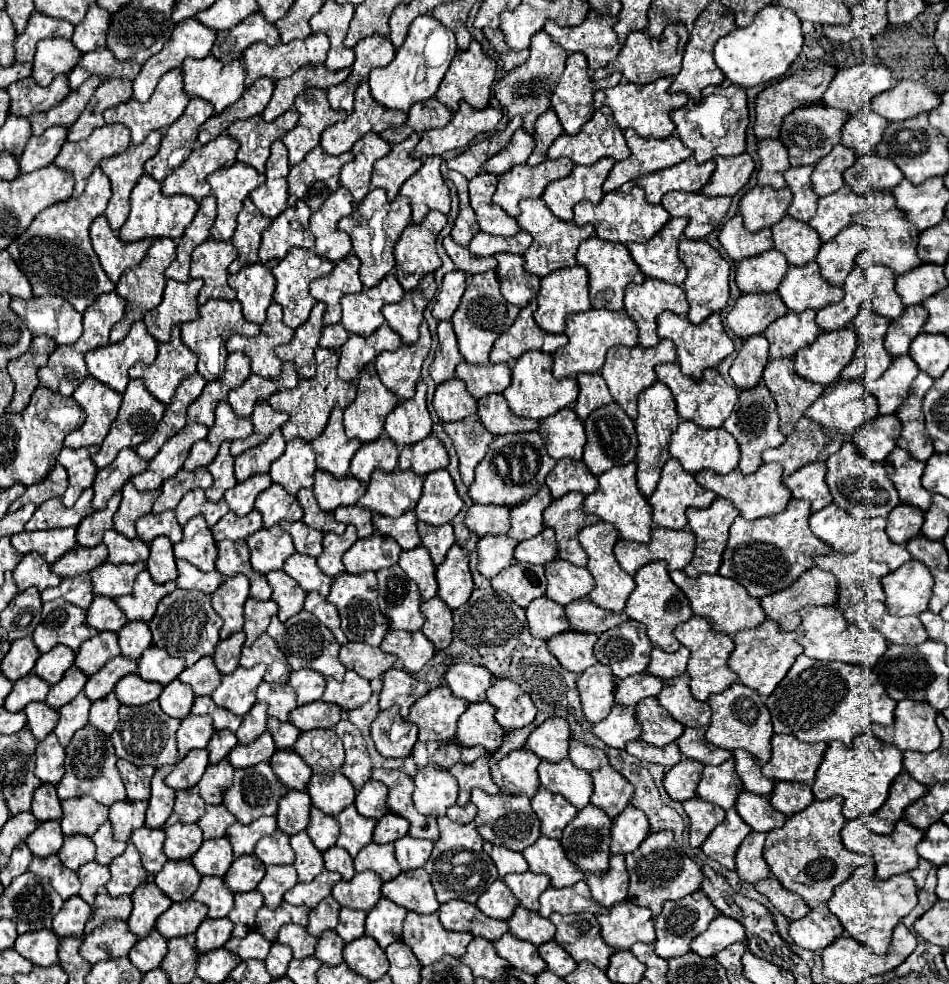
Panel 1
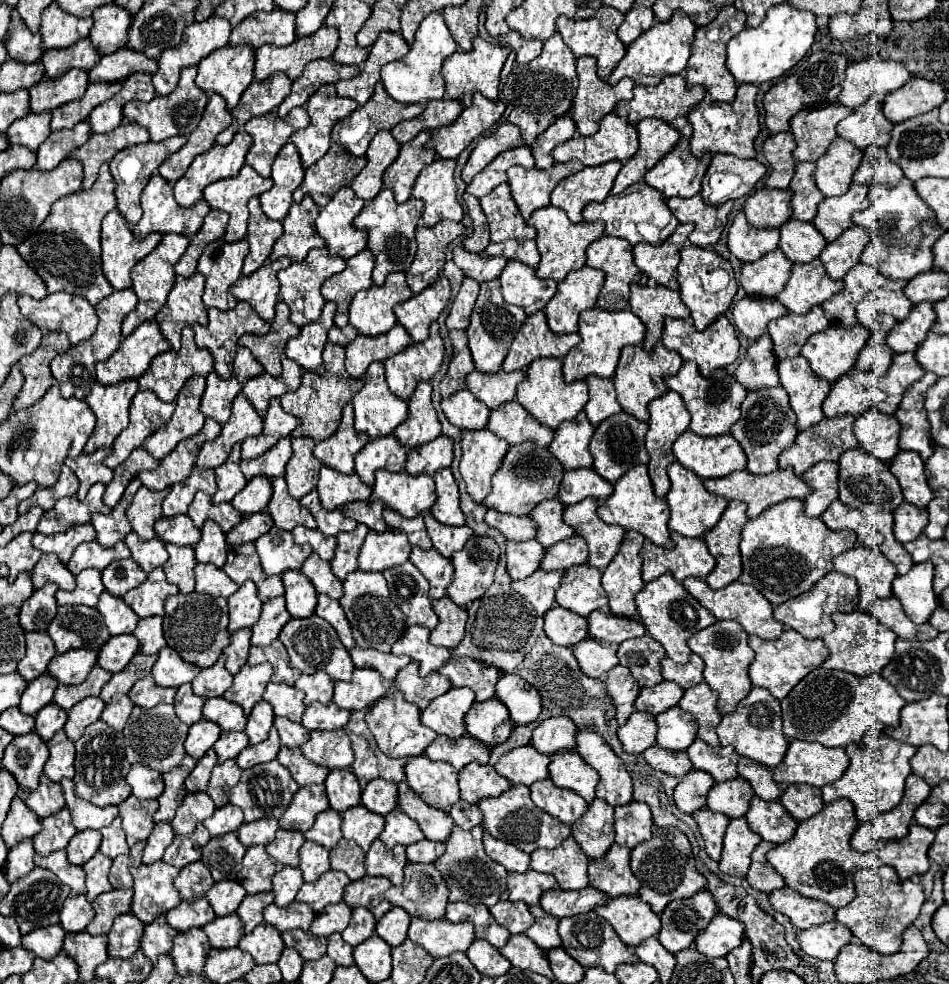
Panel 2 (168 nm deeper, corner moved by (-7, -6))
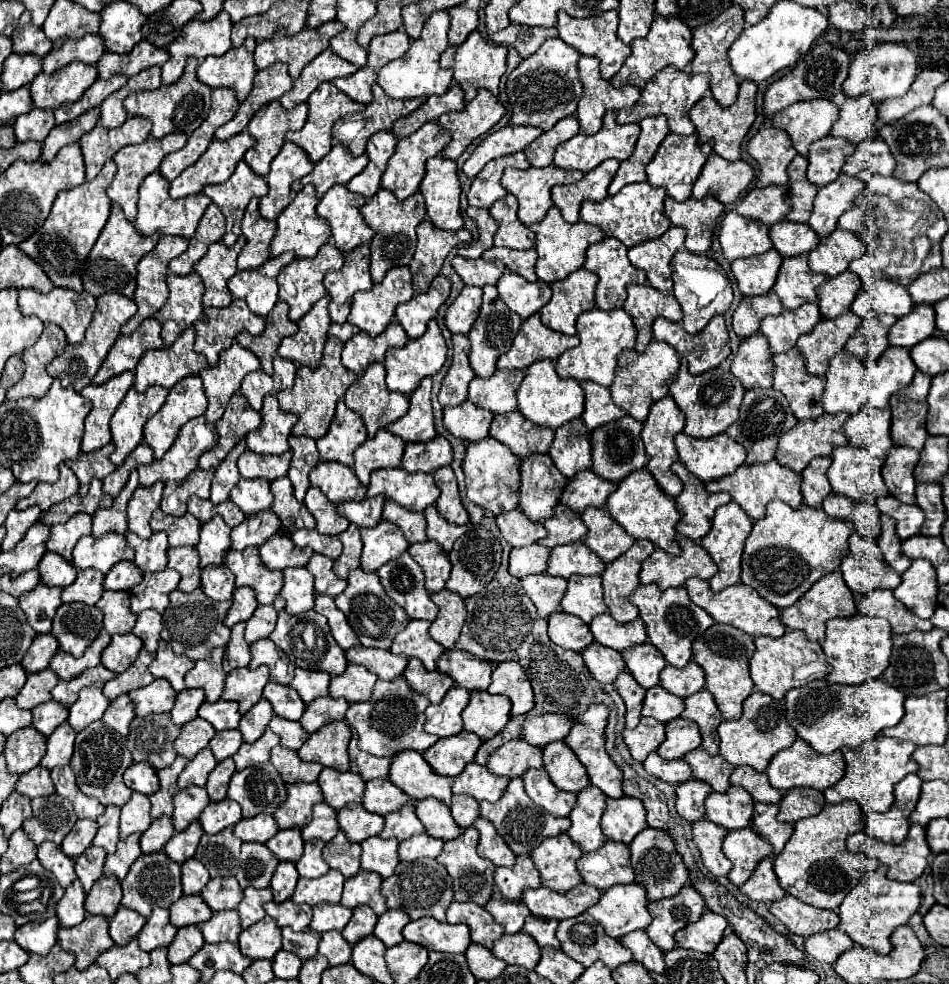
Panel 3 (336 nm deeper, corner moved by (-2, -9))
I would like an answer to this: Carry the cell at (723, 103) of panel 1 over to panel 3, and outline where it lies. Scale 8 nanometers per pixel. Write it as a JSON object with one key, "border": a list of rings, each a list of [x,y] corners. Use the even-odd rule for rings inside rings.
{"border":[[[742,81],[740,83],[740,93],[736,103],[732,103],[730,107],[720,107],[716,103],[716,99],[712,97],[712,93],[706,93],[692,109],[690,109],[690,119],[696,125],[696,133],[698,133],[698,141],[706,143],[706,141],[714,141],[714,151],[724,157],[726,161],[738,161],[740,159],[740,141],[744,139],[744,135],[748,133],[750,125],[756,119],[756,83],[754,81]]]}

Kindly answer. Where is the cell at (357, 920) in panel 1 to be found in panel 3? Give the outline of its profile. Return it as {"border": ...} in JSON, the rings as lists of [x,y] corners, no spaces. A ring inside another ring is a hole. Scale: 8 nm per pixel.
{"border":[[[362,905],[362,907],[354,909],[354,915],[352,915],[350,923],[342,929],[342,935],[344,935],[344,939],[350,945],[354,945],[356,941],[372,935],[374,927],[376,927],[376,915],[374,915],[374,911],[370,911],[370,907]]]}

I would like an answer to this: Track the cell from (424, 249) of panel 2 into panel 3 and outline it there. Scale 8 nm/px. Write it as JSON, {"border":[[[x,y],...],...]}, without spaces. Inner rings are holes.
{"border":[[[428,219],[418,225],[416,233],[418,233],[418,245],[416,245],[414,259],[410,263],[412,285],[416,293],[426,293],[432,279],[440,273],[446,255],[454,247],[470,243],[472,235],[466,229],[460,231],[438,229]]]}

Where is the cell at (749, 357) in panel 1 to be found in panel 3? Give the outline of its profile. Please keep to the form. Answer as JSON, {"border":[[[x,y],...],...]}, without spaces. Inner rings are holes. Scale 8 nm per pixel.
{"border":[[[754,333],[744,339],[738,353],[732,359],[732,373],[740,379],[744,389],[752,387],[772,387],[772,351],[768,339],[762,333]]]}

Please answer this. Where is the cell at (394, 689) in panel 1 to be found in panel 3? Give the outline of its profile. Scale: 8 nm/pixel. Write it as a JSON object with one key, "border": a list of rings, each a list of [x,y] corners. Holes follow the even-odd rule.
{"border":[[[416,657],[408,661],[404,677],[410,683],[410,687],[426,695],[430,703],[438,703],[446,695],[446,691],[454,687],[454,681],[448,675],[440,671],[426,671],[426,667],[422,667],[422,661]]]}

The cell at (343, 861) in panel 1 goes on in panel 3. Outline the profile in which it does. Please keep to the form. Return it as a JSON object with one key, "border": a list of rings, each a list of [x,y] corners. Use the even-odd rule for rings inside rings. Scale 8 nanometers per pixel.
{"border":[[[338,831],[338,835],[326,843],[324,859],[330,869],[338,869],[344,877],[352,877],[360,871],[360,845],[350,843],[344,831]]]}

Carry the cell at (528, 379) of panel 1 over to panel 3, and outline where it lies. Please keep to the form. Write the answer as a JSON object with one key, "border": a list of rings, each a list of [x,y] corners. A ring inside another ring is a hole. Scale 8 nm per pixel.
{"border":[[[550,359],[536,361],[534,365],[530,365],[528,373],[518,389],[518,411],[528,421],[532,421],[534,425],[540,425],[540,427],[558,429],[558,427],[566,425],[570,419],[576,419],[582,415],[582,403],[584,403],[584,391],[578,385],[578,381],[558,377],[556,369],[554,369],[554,361],[550,361]]]}

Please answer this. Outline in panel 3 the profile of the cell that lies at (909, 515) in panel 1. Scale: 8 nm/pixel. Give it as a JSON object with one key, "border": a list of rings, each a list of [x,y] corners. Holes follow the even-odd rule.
{"border":[[[892,495],[878,499],[876,505],[882,513],[886,513],[898,521],[896,533],[900,539],[908,539],[908,537],[916,535],[920,531],[920,525],[924,523],[924,513],[918,505],[906,505],[902,501],[894,499]]]}

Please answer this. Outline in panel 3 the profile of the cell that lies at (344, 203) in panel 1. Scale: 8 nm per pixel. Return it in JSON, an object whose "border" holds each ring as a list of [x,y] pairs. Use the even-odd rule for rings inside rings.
{"border":[[[334,185],[318,203],[316,211],[332,227],[332,241],[340,251],[350,251],[358,245],[370,243],[376,235],[360,215],[366,199],[348,191],[346,185]]]}

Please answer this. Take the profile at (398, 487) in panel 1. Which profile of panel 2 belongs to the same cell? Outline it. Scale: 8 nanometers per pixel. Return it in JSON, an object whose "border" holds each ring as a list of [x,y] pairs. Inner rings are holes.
{"border":[[[377,470],[377,482],[369,502],[383,500],[387,508],[405,518],[427,512],[435,502],[435,482],[431,476],[411,476],[407,472]]]}

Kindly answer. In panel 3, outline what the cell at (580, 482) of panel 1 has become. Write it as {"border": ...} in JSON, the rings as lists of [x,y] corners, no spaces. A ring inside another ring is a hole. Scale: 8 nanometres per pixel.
{"border":[[[586,469],[574,475],[564,493],[562,503],[576,513],[582,513],[586,507],[606,507],[606,497],[616,489],[614,483],[598,477],[594,471]]]}

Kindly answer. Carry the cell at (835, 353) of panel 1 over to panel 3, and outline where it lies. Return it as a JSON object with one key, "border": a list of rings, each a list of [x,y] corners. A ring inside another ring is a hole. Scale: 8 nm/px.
{"border":[[[848,311],[838,319],[822,319],[810,333],[802,335],[796,347],[806,357],[806,367],[812,375],[824,375],[830,359],[840,353],[846,341],[860,325],[860,317]]]}

